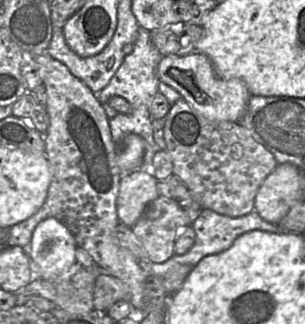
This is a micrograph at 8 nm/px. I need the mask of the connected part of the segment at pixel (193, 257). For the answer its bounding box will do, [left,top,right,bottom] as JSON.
[168,209,288,267]

